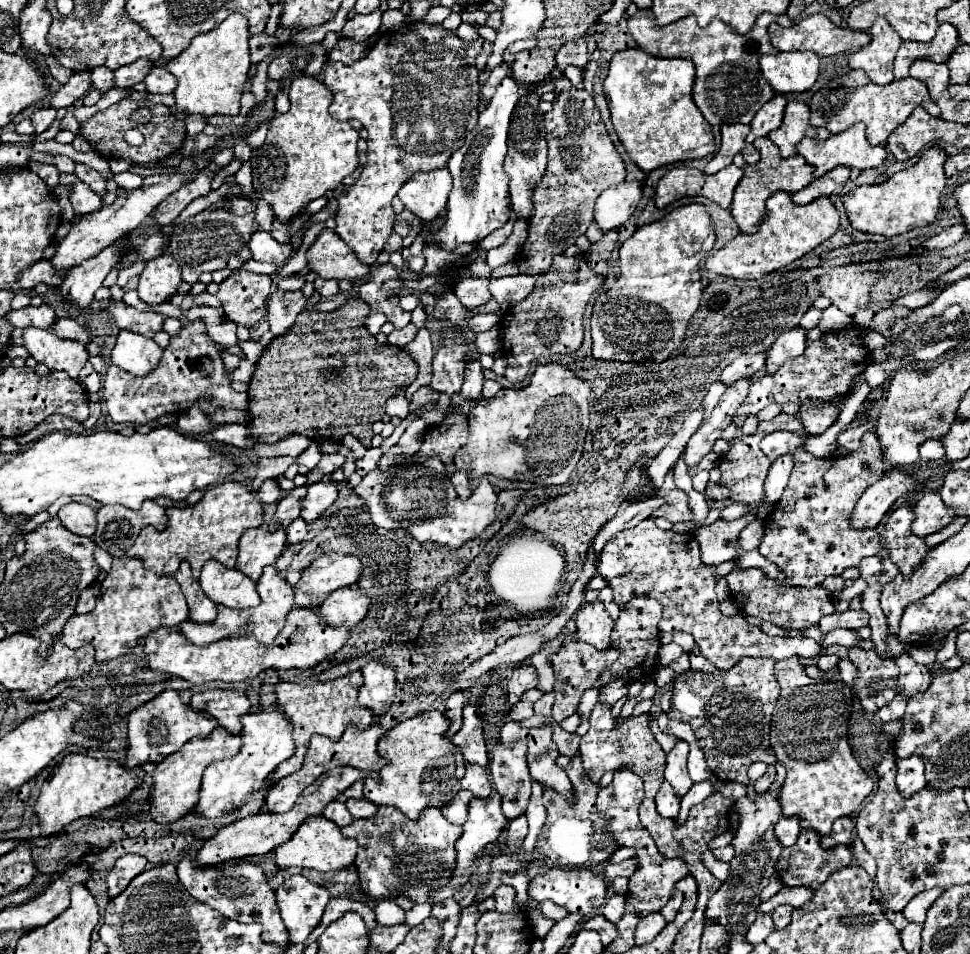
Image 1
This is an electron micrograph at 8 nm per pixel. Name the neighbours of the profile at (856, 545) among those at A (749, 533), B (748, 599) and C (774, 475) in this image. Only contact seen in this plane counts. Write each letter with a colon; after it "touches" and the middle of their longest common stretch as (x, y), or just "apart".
A: touches (763, 534)
B: touches (803, 586)
C: touches (789, 474)

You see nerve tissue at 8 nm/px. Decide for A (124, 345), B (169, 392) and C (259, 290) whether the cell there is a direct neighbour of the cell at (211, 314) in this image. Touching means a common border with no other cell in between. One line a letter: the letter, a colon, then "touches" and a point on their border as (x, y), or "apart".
A: apart
B: touches (206, 329)
C: touches (227, 316)

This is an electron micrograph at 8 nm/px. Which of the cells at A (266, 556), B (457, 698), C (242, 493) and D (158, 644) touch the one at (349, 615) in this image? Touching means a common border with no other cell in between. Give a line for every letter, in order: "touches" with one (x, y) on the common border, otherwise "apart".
A: apart
B: apart
C: apart
D: touches (328, 623)

